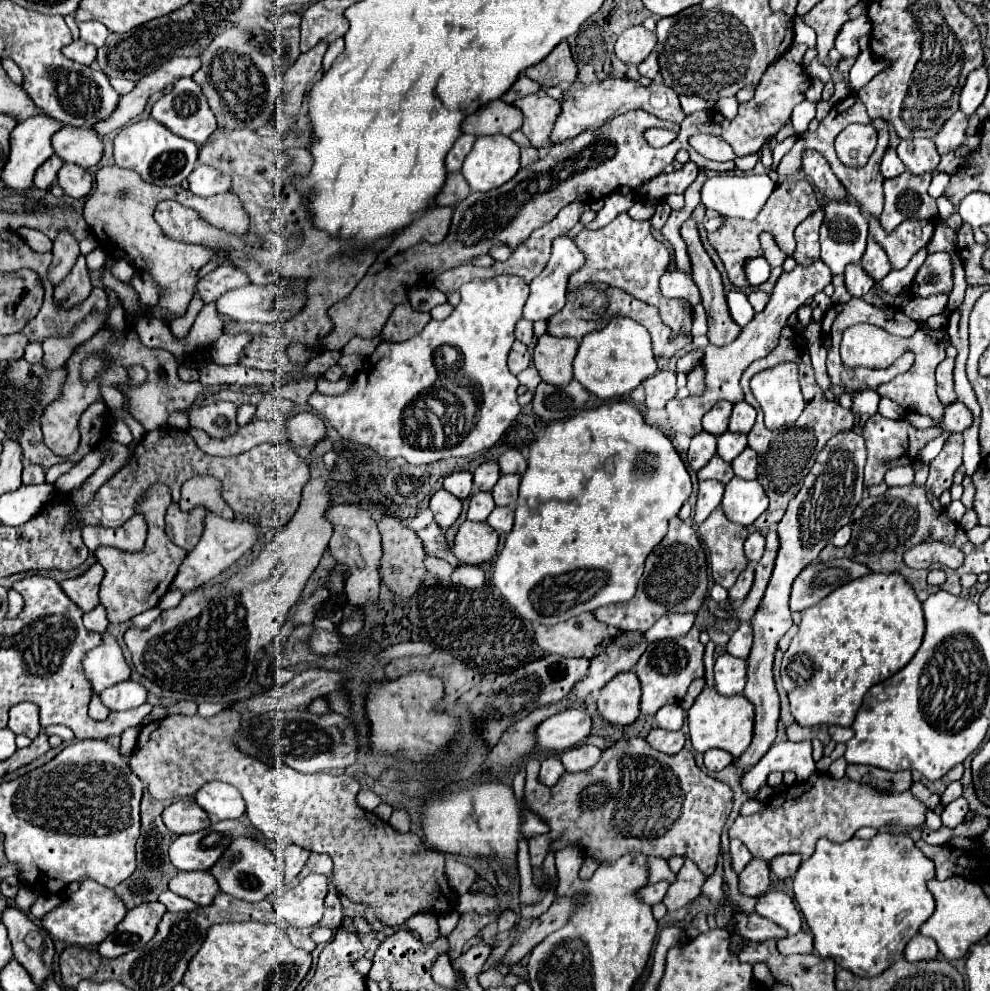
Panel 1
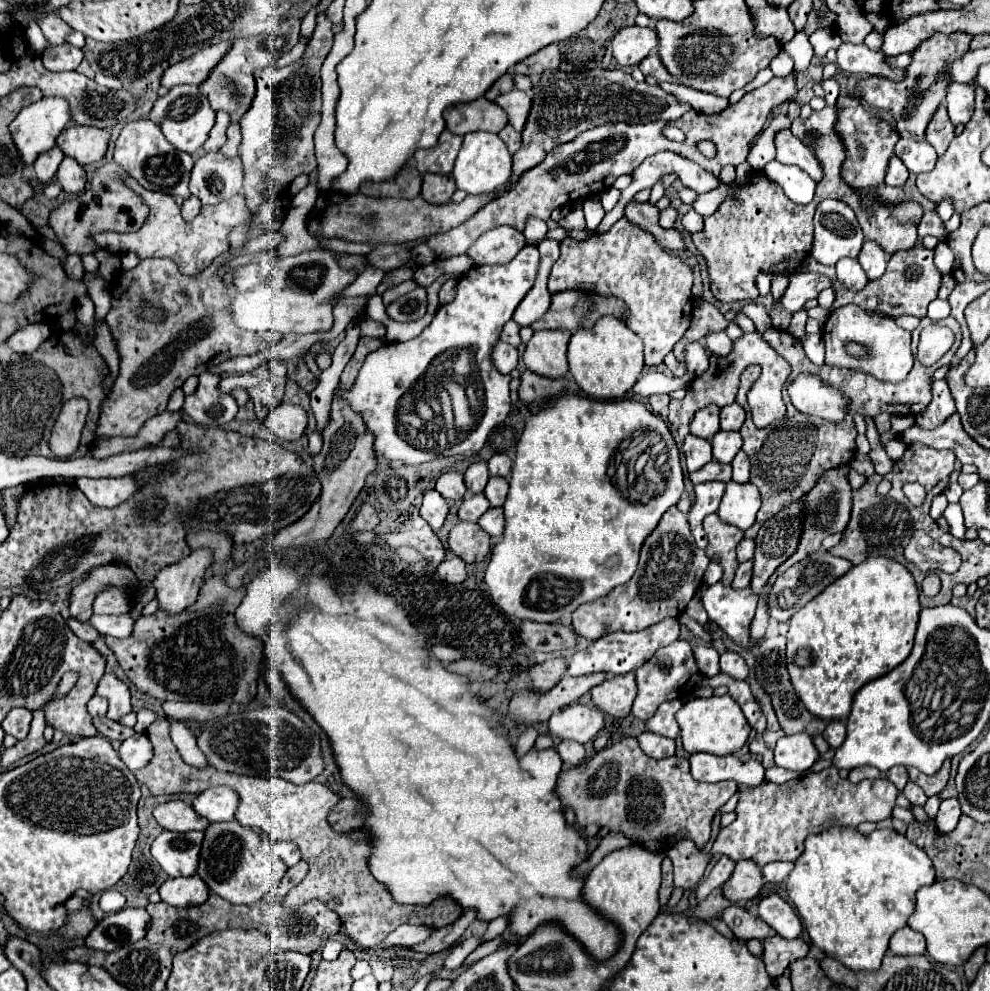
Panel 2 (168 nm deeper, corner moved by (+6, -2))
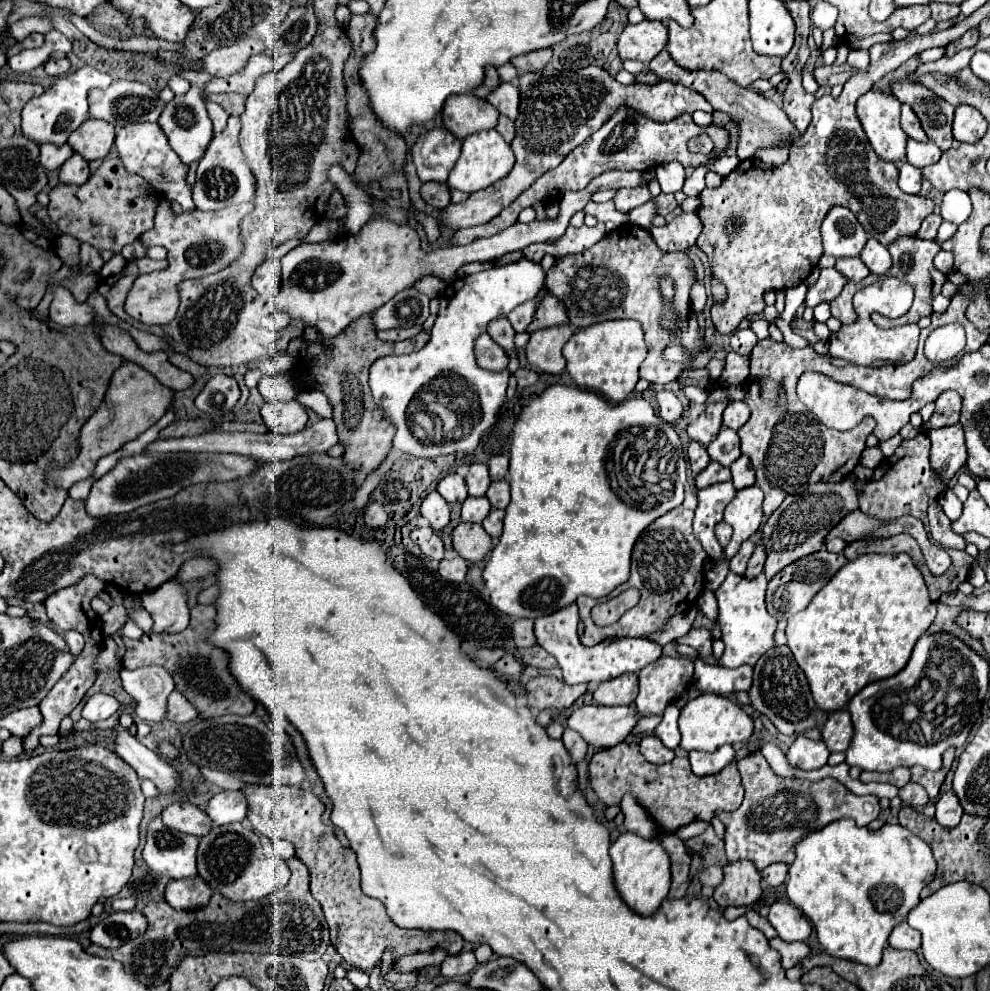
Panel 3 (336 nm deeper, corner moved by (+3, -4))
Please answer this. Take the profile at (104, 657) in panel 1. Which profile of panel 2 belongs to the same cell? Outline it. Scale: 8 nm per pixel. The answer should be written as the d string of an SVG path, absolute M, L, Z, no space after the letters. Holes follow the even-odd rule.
M103 674L97 684L97 694L109 698L107 718L119 720L123 714L131 712L131 692L125 682L121 682L115 674Z

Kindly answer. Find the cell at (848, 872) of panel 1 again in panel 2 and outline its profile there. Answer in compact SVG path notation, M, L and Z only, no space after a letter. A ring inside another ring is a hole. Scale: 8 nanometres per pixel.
M831 828L821 834L813 834L805 840L805 852L795 862L795 868L787 876L787 896L797 908L811 942L823 950L827 956L839 960L849 970L875 972L887 950L899 956L925 954L925 936L911 930L907 918L915 910L915 892L921 886L931 886L935 882L935 868L929 856L911 844L903 834L883 828L869 836L859 834L849 828Z

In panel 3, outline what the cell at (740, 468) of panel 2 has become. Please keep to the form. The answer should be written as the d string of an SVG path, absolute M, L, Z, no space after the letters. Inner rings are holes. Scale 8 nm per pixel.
M740 456L732 466L732 482L736 486L736 490L742 490L742 488L748 488L752 486L756 480L754 480L754 472L752 472L752 464L748 460L748 456Z

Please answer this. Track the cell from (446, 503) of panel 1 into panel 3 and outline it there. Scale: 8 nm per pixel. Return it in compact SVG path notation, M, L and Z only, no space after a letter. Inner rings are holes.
M430 492L424 498L424 502L420 506L420 512L436 532L442 530L450 522L450 506L438 492Z

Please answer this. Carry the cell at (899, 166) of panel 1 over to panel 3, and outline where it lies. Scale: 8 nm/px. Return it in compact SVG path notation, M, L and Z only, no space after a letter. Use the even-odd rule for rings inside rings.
M906 162L906 164L900 168L898 184L900 184L900 188L902 188L906 194L918 194L920 188L922 188L922 170Z

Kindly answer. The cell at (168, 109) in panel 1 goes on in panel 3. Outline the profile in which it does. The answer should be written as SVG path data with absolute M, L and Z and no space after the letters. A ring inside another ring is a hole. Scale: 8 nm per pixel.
M192 82L192 88L188 90L188 94L176 96L172 102L168 102L164 112L160 114L158 124L164 130L164 134L168 136L172 150L178 154L178 158L184 164L192 164L194 160L200 160L214 136L212 134L212 120L208 118L204 98L202 98L202 84Z

